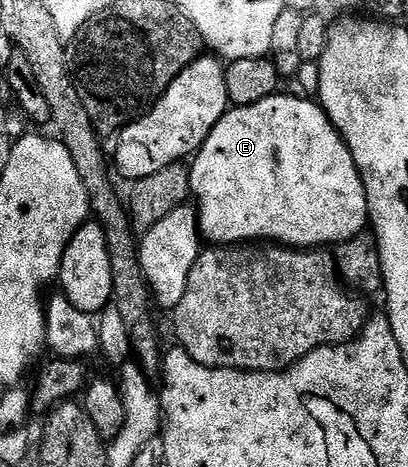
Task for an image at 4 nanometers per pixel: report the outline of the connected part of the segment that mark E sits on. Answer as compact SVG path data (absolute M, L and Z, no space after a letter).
M294 94L295 96L283 95L270 96L253 106L232 107L217 122L217 126L213 126L209 138L205 138L205 142L190 161L191 196L197 205L199 231L204 241L215 246L243 246L248 242L270 242L300 250L319 250L324 246L344 244L349 238L353 238L358 232L362 232L368 227L367 185L363 183L361 174L357 170L357 162L353 160L349 146L343 141L341 134L325 114L322 104L299 94Z

